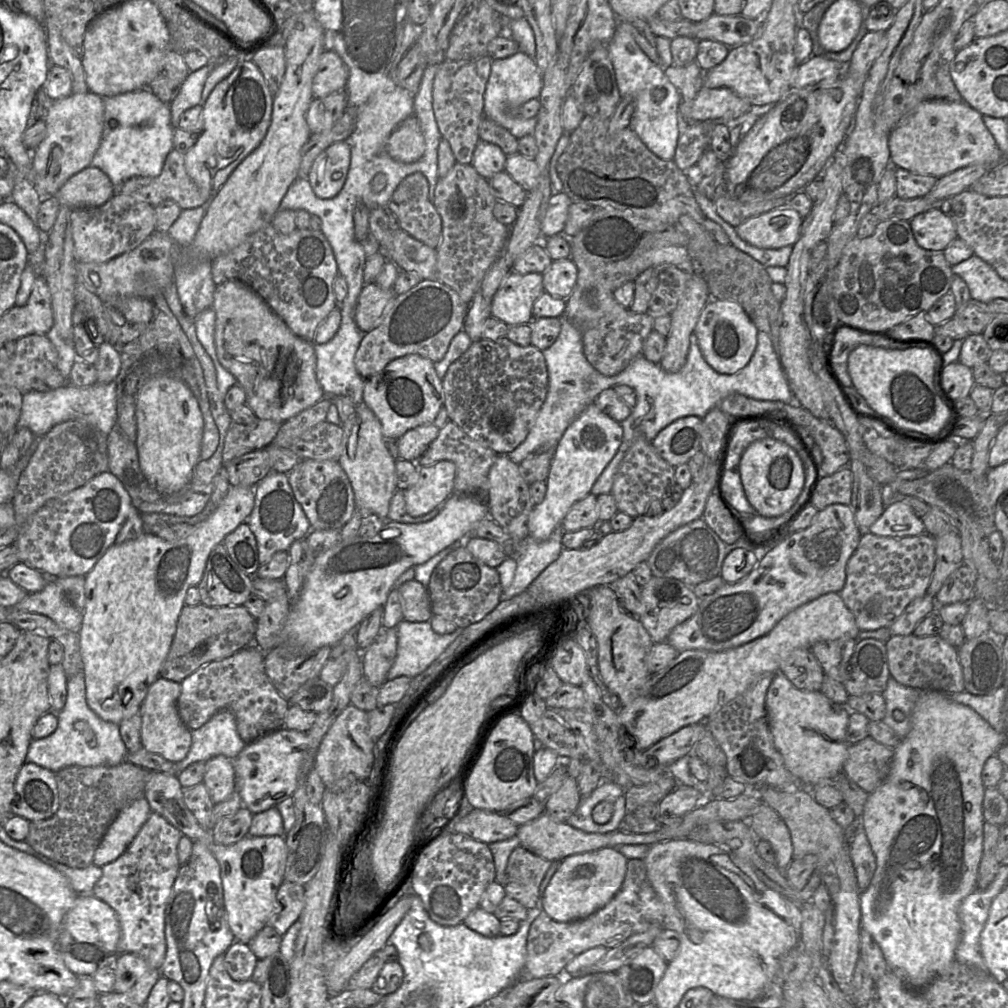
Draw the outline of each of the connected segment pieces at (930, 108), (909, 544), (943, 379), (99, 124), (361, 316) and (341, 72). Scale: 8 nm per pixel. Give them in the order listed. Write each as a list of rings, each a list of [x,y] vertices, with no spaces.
[[[934,99],[919,103],[889,132],[890,163],[937,179],[970,165],[1002,165],[1003,154],[985,126],[982,115],[965,102]]]
[[[863,532],[854,554],[846,565],[846,581],[838,593],[855,617],[860,631],[888,628],[914,599],[926,594],[935,566],[935,539],[928,534],[884,537]]]
[[[958,361],[946,364],[941,375],[939,376],[939,390],[942,389],[947,395],[955,400],[963,399],[969,396],[974,385],[975,382],[973,379],[972,368],[963,365]]]
[[[88,91],[70,94],[52,101],[46,116],[47,134],[32,152],[34,185],[43,196],[54,196],[64,183],[74,174],[90,166],[98,149],[104,128],[104,100]]]
[[[375,282],[365,284],[358,297],[355,311],[355,322],[364,333],[373,330],[395,297],[392,289],[383,289]]]
[[[325,50],[319,59],[318,71],[313,79],[314,97],[324,97],[345,90],[349,72],[341,57],[334,51]]]

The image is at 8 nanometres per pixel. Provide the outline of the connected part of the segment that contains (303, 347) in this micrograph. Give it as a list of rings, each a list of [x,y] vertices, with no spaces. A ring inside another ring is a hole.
[[[227,280],[216,286],[212,308],[216,314],[215,348],[217,358],[244,389],[246,404],[258,419],[284,423],[325,396],[316,377],[317,359],[314,342],[296,336],[252,288],[239,280]]]

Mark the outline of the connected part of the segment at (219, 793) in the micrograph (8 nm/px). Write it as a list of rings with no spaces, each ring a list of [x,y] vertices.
[[[215,756],[205,762],[205,774],[202,782],[214,804],[227,800],[235,791],[235,771],[232,760]]]

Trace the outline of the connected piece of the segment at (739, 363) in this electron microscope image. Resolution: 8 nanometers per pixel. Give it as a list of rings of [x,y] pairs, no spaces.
[[[710,299],[694,328],[704,360],[720,374],[734,374],[747,365],[757,345],[758,330],[743,308],[730,300]]]

